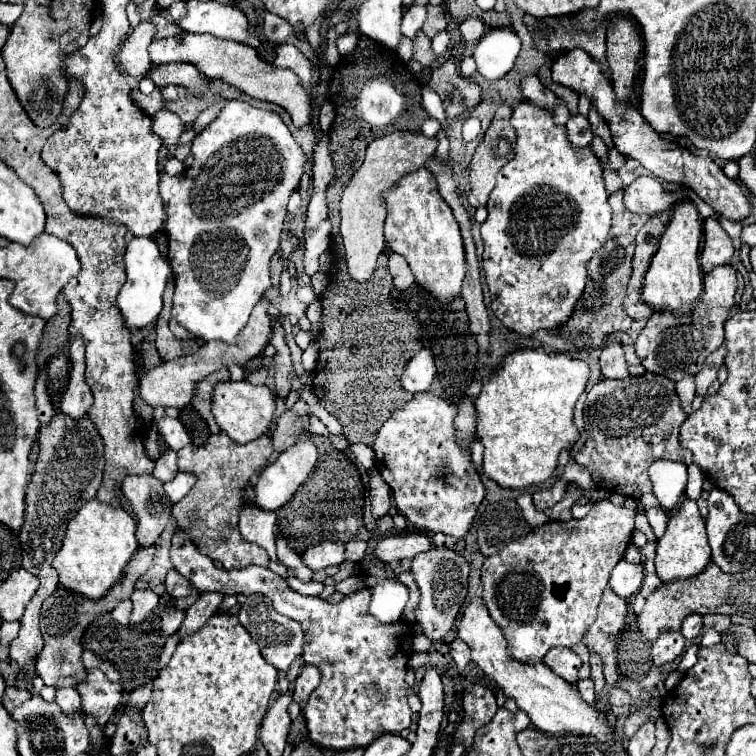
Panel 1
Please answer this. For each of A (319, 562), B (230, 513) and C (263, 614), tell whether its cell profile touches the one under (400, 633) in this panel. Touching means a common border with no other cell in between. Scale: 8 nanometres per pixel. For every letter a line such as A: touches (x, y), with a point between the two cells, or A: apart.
A: apart
B: touches (235, 568)
C: touches (283, 614)

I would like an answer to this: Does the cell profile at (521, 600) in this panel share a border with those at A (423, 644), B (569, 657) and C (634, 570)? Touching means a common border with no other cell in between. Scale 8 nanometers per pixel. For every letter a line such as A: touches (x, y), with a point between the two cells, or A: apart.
A: apart
B: touches (556, 647)
C: touches (611, 571)

